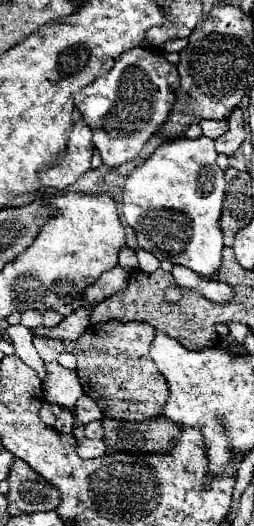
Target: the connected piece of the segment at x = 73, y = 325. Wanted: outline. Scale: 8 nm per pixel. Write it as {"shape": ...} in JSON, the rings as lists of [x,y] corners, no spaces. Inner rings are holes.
{"shape":[[[84,305],[80,309],[76,309],[72,315],[64,317],[60,325],[48,329],[48,327],[36,327],[32,333],[34,335],[46,335],[46,337],[56,337],[56,339],[78,339],[90,325],[90,313],[92,313],[92,305]]]}

